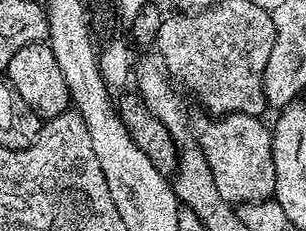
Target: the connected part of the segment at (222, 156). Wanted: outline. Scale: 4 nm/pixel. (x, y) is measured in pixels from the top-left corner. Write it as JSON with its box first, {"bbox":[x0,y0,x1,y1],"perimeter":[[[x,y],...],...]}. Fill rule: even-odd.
{"bbox":[196,113,276,207],"perimeter":[[[227,113],[219,116],[217,119],[206,119],[196,133],[198,146],[202,148],[204,159],[208,159],[208,167],[212,167],[212,179],[216,179],[216,191],[220,191],[220,199],[224,199],[231,207],[241,207],[244,205],[252,205],[255,201],[269,201],[274,196],[274,188],[276,187],[276,163],[272,159],[272,129],[269,124],[265,125],[262,117],[249,117],[243,113]]]}

